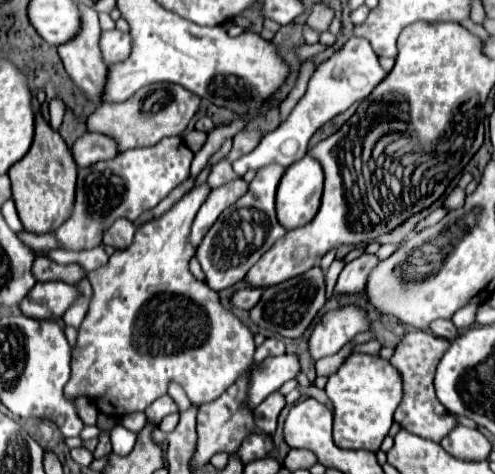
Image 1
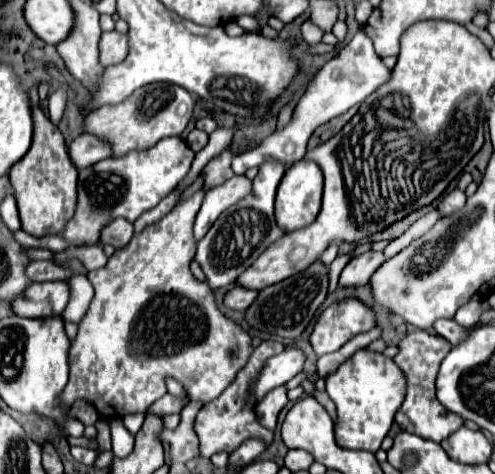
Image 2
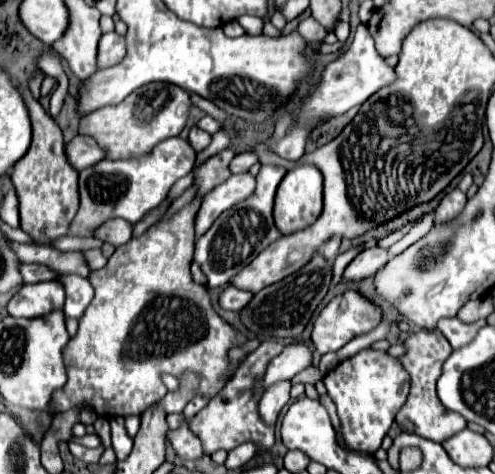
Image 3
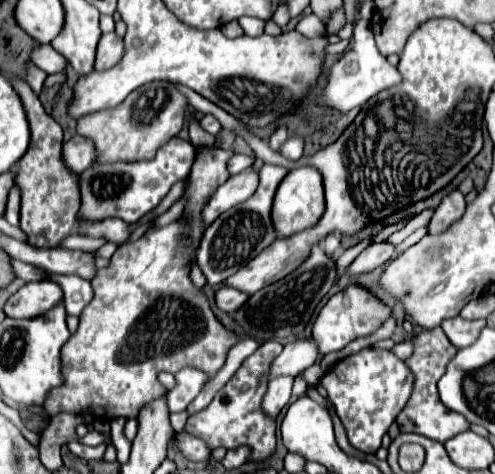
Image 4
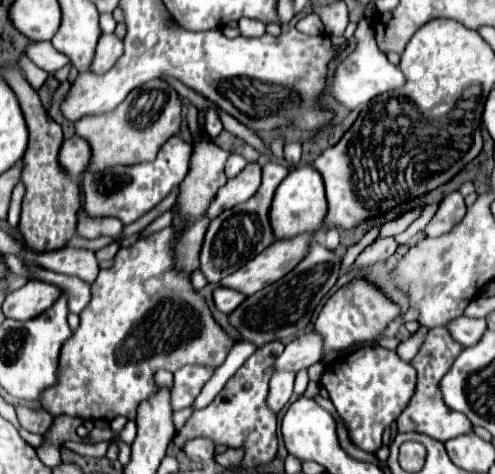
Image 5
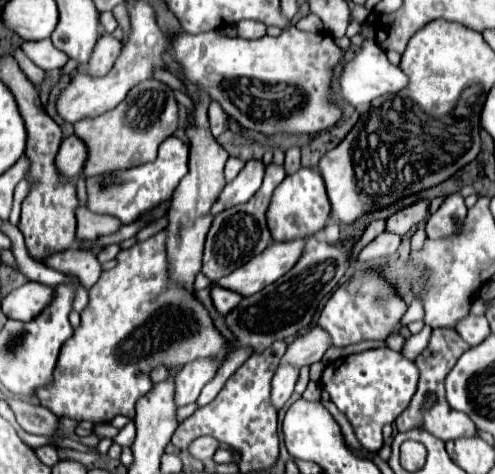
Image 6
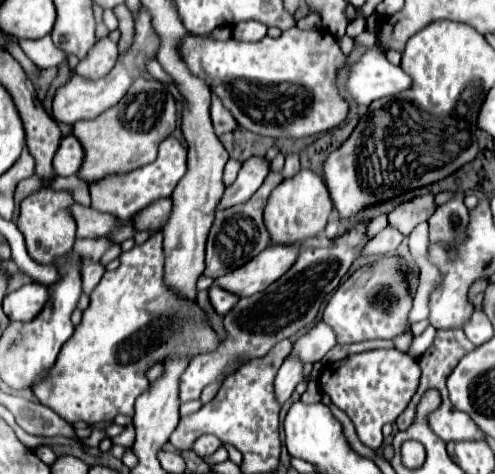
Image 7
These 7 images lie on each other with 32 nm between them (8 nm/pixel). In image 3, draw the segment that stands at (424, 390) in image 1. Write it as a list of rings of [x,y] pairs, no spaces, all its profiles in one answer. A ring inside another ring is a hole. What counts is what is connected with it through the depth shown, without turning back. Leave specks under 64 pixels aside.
[[[436,330],[412,332],[402,344],[406,346],[406,352],[398,360],[404,366],[404,370],[410,374],[410,394],[404,406],[400,408],[400,412],[396,414],[396,422],[402,428],[402,432],[412,432],[434,442],[444,442],[448,436],[460,432],[460,428],[466,428],[466,420],[460,414],[446,410],[436,396],[436,380],[440,376],[440,368],[444,360],[448,358],[448,352],[452,352],[452,346]]]

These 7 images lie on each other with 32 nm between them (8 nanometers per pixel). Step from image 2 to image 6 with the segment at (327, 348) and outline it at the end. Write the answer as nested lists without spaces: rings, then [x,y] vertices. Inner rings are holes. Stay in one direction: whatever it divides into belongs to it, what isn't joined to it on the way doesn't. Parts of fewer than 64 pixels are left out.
[[[356,272],[352,280],[342,284],[326,302],[324,310],[320,312],[320,318],[316,326],[326,330],[330,334],[332,346],[350,346],[358,344],[362,340],[384,340],[390,336],[392,328],[398,324],[402,314],[406,312],[406,304],[394,296],[394,290],[374,272]]]

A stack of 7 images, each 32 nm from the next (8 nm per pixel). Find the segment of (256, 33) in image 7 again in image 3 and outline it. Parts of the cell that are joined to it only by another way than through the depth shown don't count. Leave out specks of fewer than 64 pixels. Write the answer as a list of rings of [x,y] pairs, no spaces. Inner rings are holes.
[[[240,16],[238,24],[248,32],[248,34],[262,34],[262,20],[256,16]]]

